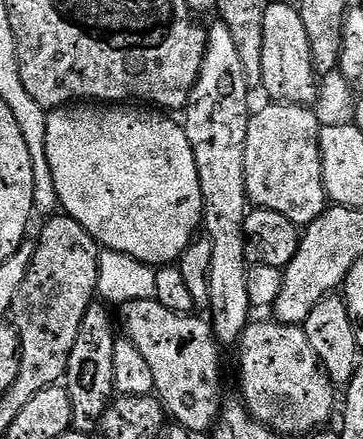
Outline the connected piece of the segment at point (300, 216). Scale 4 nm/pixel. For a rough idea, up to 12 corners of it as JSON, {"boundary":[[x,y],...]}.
{"boundary":[[316,110],[250,114],[250,204],[306,227],[328,208]]}

